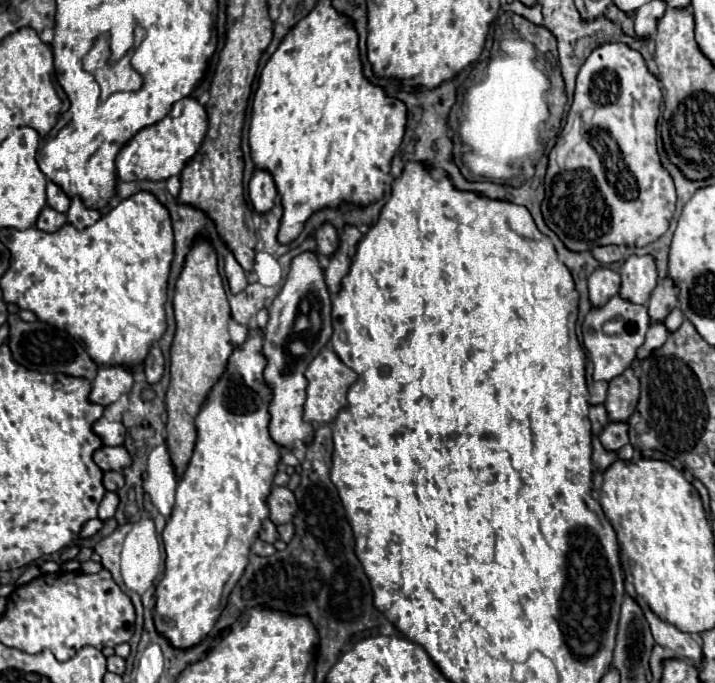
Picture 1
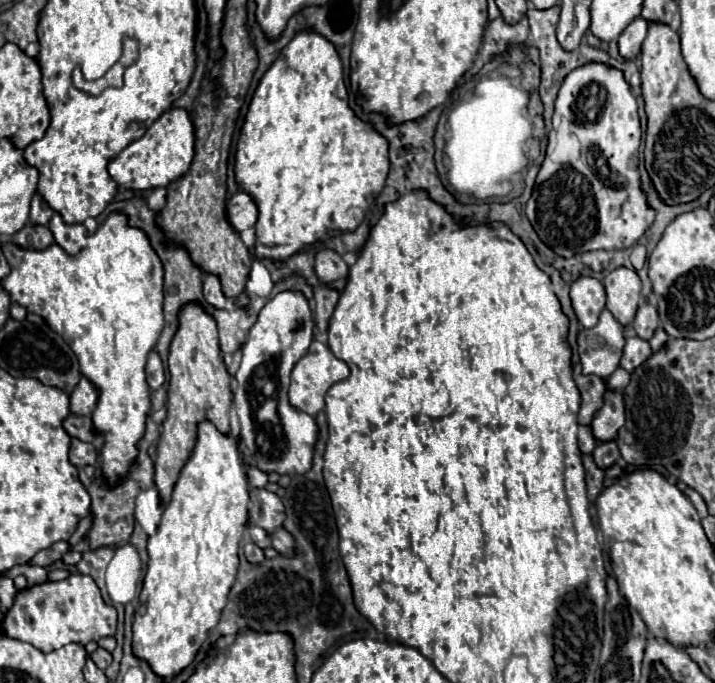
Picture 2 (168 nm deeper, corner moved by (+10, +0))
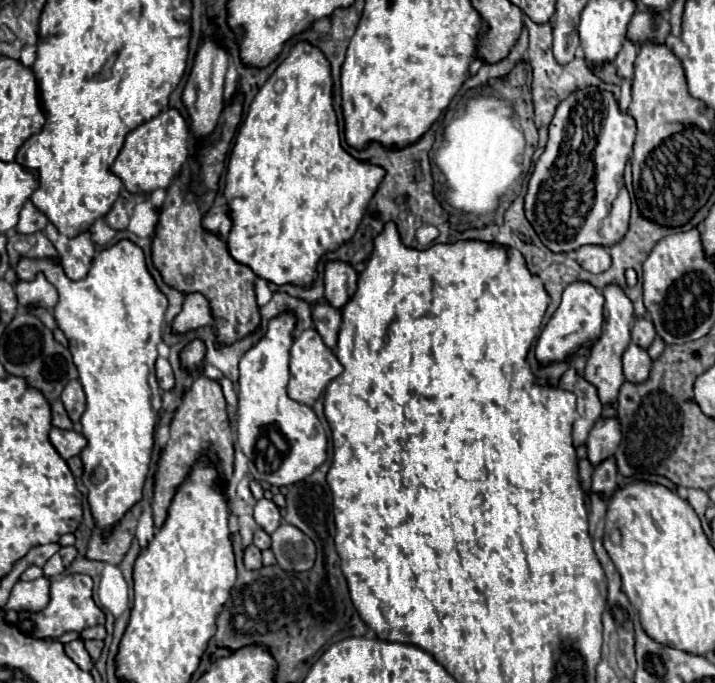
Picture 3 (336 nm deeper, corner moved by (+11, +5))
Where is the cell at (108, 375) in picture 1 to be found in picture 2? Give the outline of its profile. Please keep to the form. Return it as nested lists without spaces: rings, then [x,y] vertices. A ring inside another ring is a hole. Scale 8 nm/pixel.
[[[83,377],[77,387],[73,389],[73,393],[69,395],[69,411],[73,415],[83,415],[89,417],[93,413],[93,407],[97,405],[97,391],[95,387]]]

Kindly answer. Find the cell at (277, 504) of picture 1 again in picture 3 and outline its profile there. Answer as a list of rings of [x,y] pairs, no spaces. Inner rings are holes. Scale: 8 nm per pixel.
[[[262,498],[262,500],[258,500],[256,502],[256,506],[254,506],[254,518],[256,518],[256,522],[268,532],[268,534],[272,534],[278,526],[280,526],[280,510],[278,510],[278,506],[272,502],[272,500],[268,500],[268,498]]]

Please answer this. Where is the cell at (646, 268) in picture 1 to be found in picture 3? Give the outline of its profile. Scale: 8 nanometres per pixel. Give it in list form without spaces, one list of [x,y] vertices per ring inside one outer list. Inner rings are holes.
[[[618,284],[604,286],[602,294],[606,298],[606,304],[604,304],[604,330],[602,330],[600,340],[596,342],[596,346],[590,352],[584,378],[598,388],[598,396],[600,396],[600,400],[604,404],[612,402],[616,406],[618,388],[624,382],[624,374],[622,374],[622,352],[630,344],[630,328],[632,328],[632,322],[634,322],[634,308],[632,308],[632,300],[624,294],[624,290]]]

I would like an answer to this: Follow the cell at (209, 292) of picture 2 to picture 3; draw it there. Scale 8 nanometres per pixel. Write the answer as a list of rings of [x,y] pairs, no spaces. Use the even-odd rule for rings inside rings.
[[[192,292],[186,296],[182,312],[174,318],[172,330],[174,332],[196,330],[196,328],[212,324],[212,322],[214,322],[214,314],[212,314],[212,306],[210,306],[208,298],[204,298],[204,294],[200,294],[200,292]]]

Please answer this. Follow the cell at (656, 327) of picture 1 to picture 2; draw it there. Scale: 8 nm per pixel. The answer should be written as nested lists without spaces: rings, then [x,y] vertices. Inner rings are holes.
[[[629,335],[627,337],[627,343],[625,343],[625,349],[623,349],[623,355],[621,355],[621,367],[627,371],[627,373],[633,373],[641,363],[645,363],[649,357],[653,355],[651,347],[647,341],[643,339],[637,339],[637,335]]]

